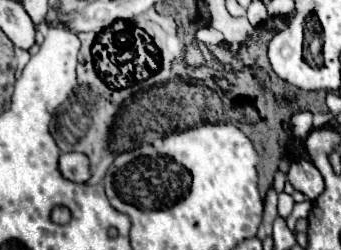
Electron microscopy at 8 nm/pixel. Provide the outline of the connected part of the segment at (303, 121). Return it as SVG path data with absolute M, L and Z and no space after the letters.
M297 112L291 116L291 126L293 126L293 134L297 138L305 138L311 130L313 130L313 124L311 124L311 118L313 114L311 112Z

